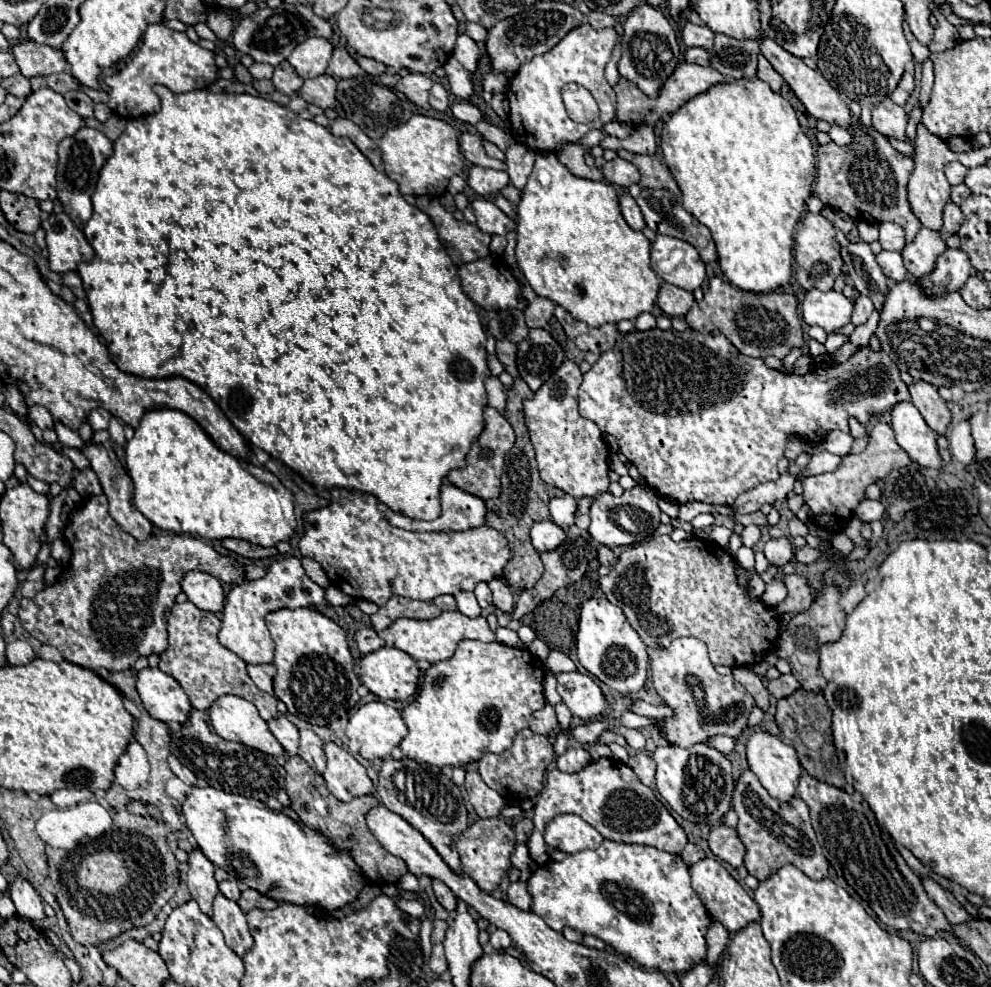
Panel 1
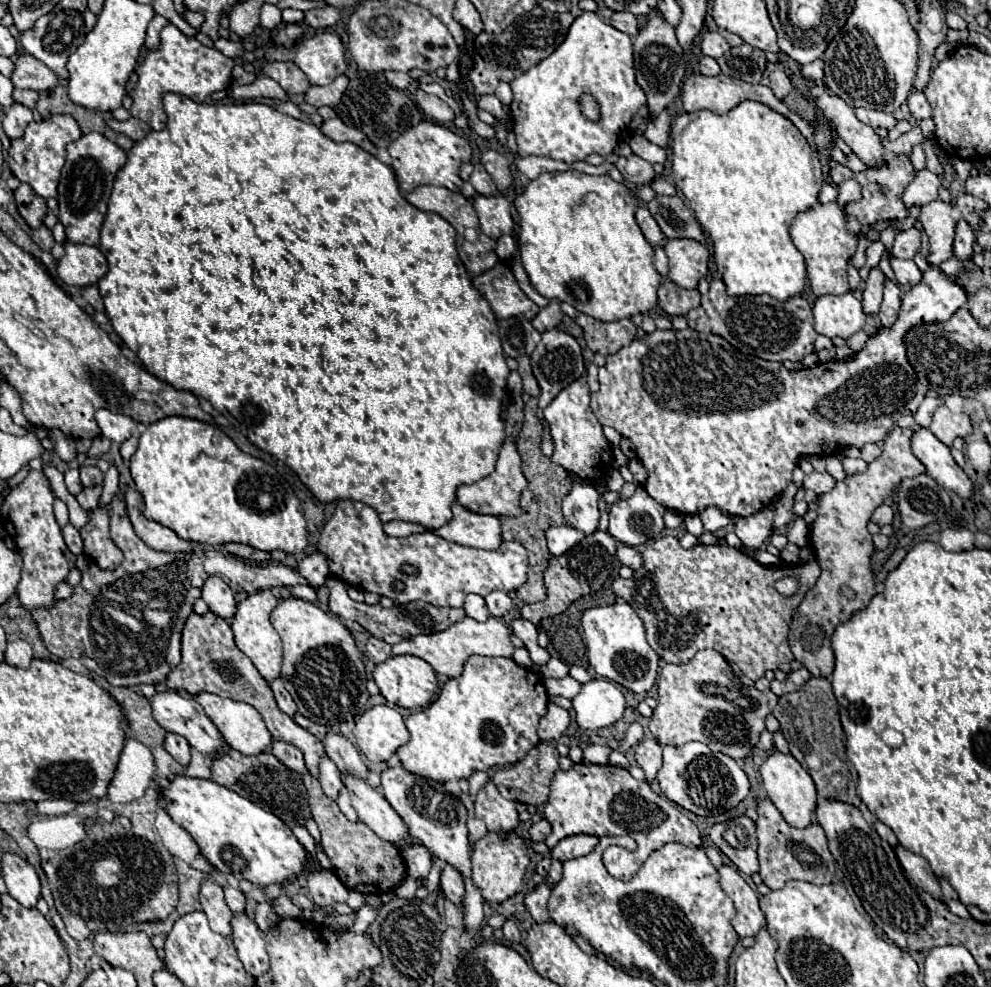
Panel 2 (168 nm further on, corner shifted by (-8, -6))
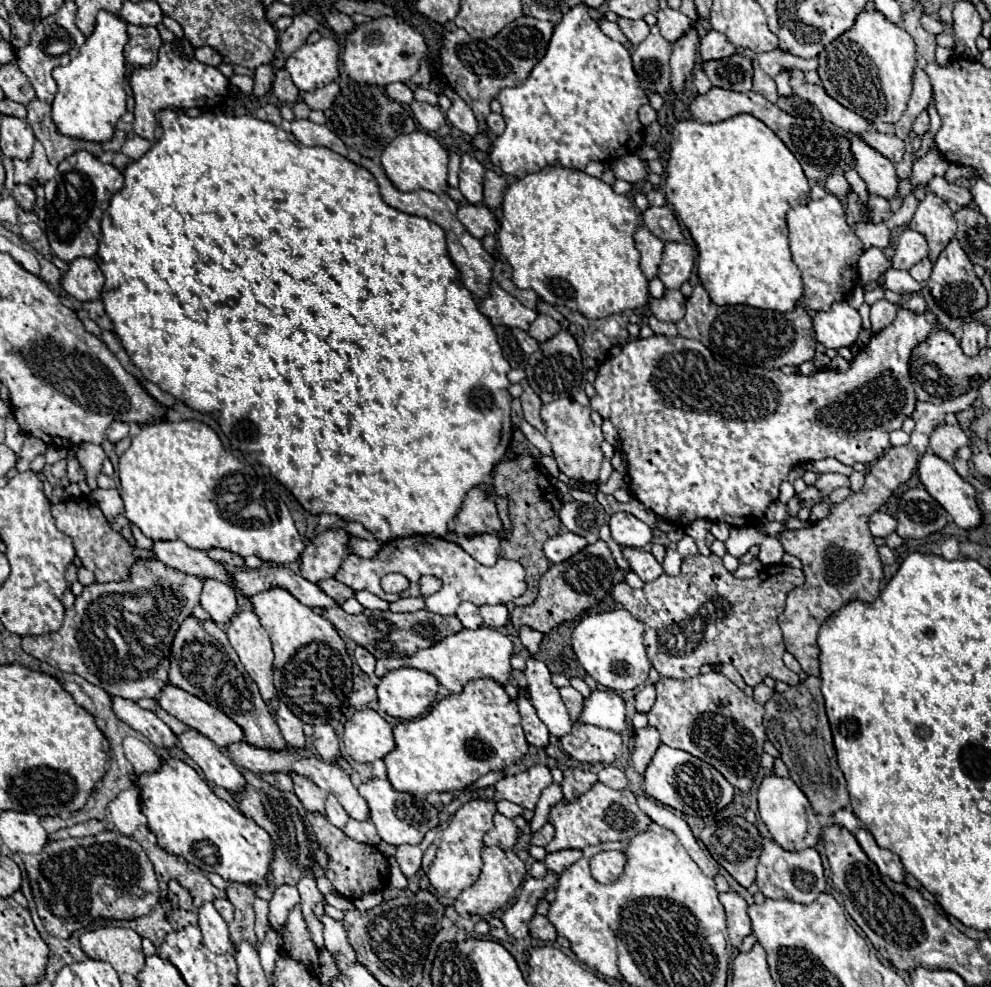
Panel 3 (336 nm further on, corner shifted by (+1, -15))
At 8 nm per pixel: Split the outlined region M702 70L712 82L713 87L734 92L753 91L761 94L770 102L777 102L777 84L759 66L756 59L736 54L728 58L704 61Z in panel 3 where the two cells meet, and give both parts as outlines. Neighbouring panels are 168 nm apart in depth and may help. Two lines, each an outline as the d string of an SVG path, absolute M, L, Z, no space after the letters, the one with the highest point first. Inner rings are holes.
M736 54L728 58L704 61L701 69L713 87L734 92L752 91L753 65L748 57Z
M756 59L751 60L753 65L753 88L752 91L761 94L770 102L777 102L779 95L777 84L770 75L766 74L762 67L759 66Z

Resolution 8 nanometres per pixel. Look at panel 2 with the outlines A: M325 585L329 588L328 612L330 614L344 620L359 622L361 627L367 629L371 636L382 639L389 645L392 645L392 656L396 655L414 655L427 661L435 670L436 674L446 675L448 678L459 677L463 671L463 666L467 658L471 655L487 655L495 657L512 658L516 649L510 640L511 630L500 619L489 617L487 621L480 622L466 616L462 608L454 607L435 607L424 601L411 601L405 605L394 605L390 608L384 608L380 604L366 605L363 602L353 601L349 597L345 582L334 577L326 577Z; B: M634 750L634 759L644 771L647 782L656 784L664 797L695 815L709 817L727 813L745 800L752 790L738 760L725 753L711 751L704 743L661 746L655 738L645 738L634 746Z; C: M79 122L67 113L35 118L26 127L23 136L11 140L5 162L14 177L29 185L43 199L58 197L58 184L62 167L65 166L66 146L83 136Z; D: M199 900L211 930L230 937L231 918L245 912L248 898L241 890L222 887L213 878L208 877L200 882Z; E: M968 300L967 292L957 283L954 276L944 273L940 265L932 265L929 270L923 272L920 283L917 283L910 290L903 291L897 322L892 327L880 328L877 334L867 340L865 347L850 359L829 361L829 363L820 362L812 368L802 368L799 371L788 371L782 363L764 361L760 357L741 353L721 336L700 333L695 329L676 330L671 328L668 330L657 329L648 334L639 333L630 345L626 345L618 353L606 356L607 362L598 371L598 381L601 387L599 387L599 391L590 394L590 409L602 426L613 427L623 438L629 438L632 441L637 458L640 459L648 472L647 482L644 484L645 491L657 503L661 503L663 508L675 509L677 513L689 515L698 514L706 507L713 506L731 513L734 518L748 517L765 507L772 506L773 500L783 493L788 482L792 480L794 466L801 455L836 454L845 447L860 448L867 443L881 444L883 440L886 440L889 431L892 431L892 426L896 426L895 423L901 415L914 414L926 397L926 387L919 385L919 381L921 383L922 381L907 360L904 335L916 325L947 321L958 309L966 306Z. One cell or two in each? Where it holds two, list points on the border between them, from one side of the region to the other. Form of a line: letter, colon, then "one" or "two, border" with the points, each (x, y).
A: two, border (465, 616), (443, 630), (414, 634), (403, 638), (392, 646)
B: two, border (662, 746), (661, 766), (657, 772), (655, 783)
C: one
D: two, border (224, 887), (224, 900), (234, 914)
E: one

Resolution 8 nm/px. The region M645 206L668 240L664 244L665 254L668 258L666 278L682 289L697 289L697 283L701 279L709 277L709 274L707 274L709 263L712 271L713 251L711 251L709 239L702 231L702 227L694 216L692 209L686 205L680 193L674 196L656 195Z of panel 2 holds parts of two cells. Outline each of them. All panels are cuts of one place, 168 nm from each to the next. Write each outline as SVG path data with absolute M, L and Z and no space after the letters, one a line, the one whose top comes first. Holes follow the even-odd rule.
M680 193L674 196L656 195L645 206L667 240L686 238L699 243L709 243L692 209L686 205Z
M668 239L664 244L668 258L666 278L682 289L697 289L699 281L709 277L709 263L712 271L713 251L709 243L693 239Z

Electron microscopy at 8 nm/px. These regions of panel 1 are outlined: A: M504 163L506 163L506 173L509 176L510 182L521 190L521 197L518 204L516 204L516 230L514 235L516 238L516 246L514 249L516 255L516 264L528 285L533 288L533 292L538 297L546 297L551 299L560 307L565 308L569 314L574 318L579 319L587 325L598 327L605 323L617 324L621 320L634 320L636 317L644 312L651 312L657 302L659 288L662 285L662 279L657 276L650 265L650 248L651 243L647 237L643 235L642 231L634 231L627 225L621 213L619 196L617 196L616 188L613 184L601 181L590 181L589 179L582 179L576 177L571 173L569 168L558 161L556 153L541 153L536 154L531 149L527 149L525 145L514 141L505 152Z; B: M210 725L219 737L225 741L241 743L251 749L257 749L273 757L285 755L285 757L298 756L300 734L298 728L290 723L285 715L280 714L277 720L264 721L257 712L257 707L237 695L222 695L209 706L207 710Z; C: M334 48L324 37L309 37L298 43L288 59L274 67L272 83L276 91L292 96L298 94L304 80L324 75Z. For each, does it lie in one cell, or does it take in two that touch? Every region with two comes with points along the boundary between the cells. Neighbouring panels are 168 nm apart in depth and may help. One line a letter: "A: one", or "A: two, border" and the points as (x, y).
A: two, border (536, 154), (527, 180), (521, 190)
B: two, border (268, 722), (268, 731), (281, 747), (283, 754)
C: two, border (286, 61), (294, 70), (304, 79)

